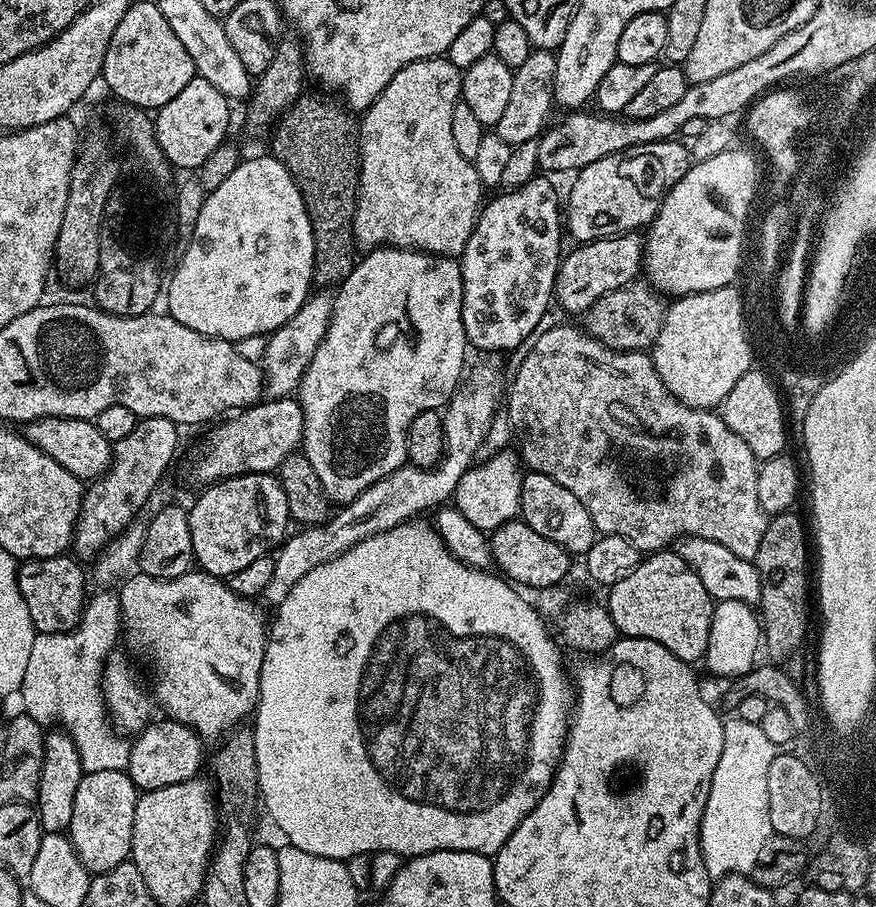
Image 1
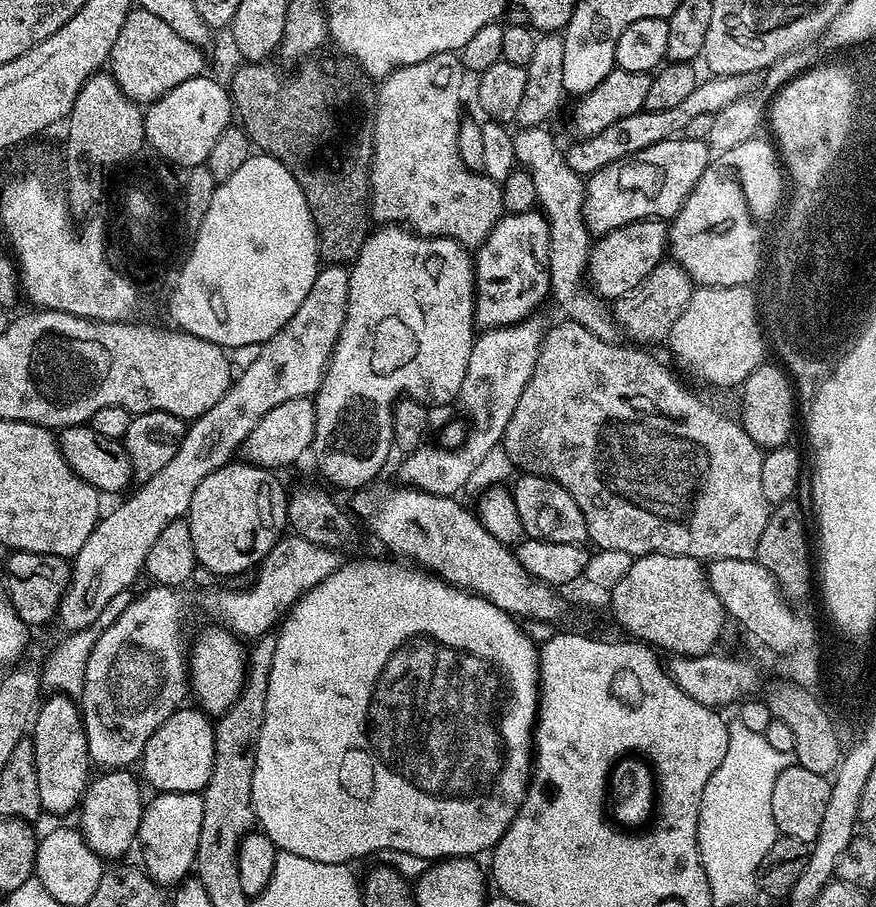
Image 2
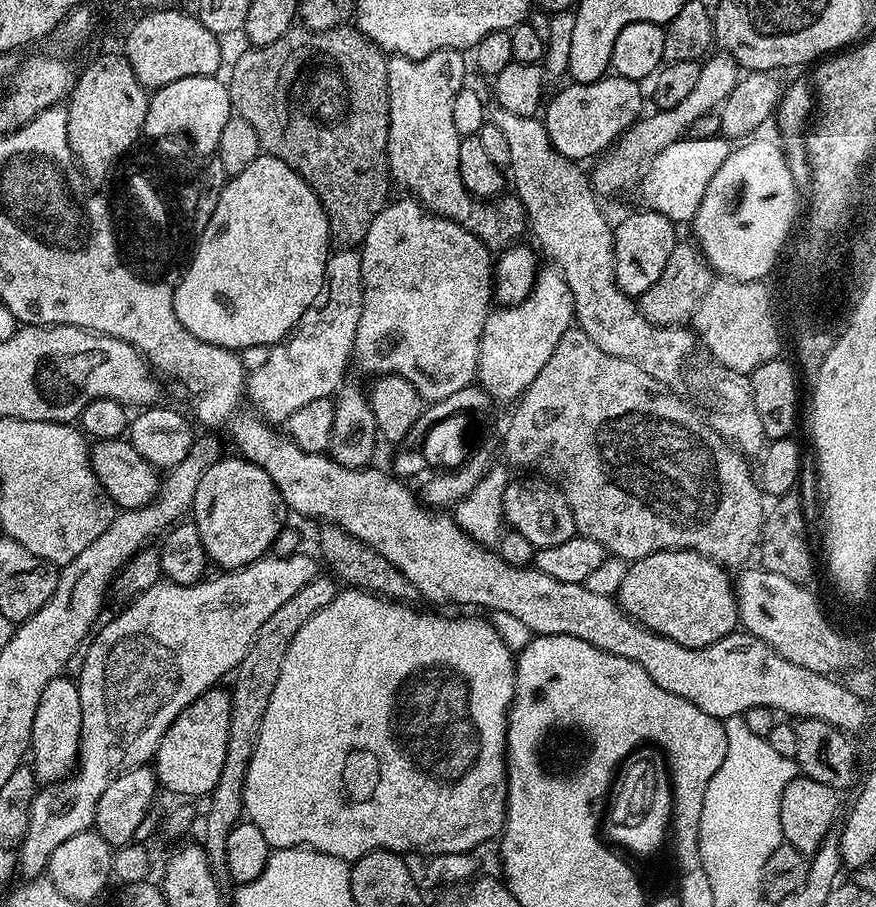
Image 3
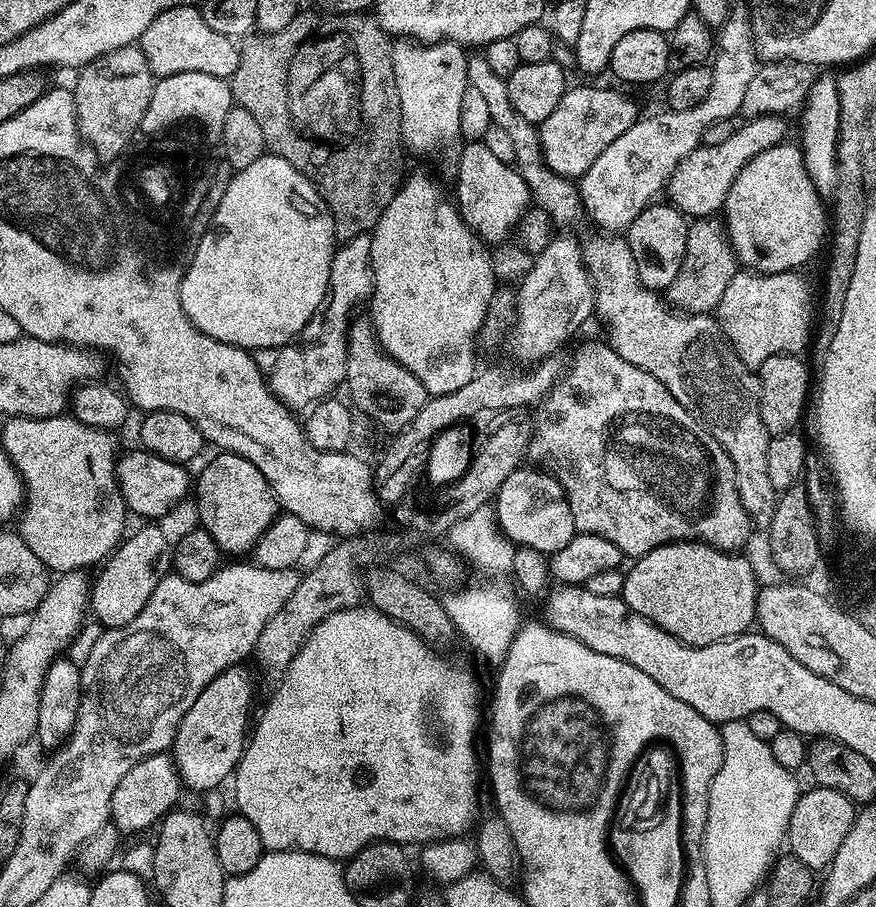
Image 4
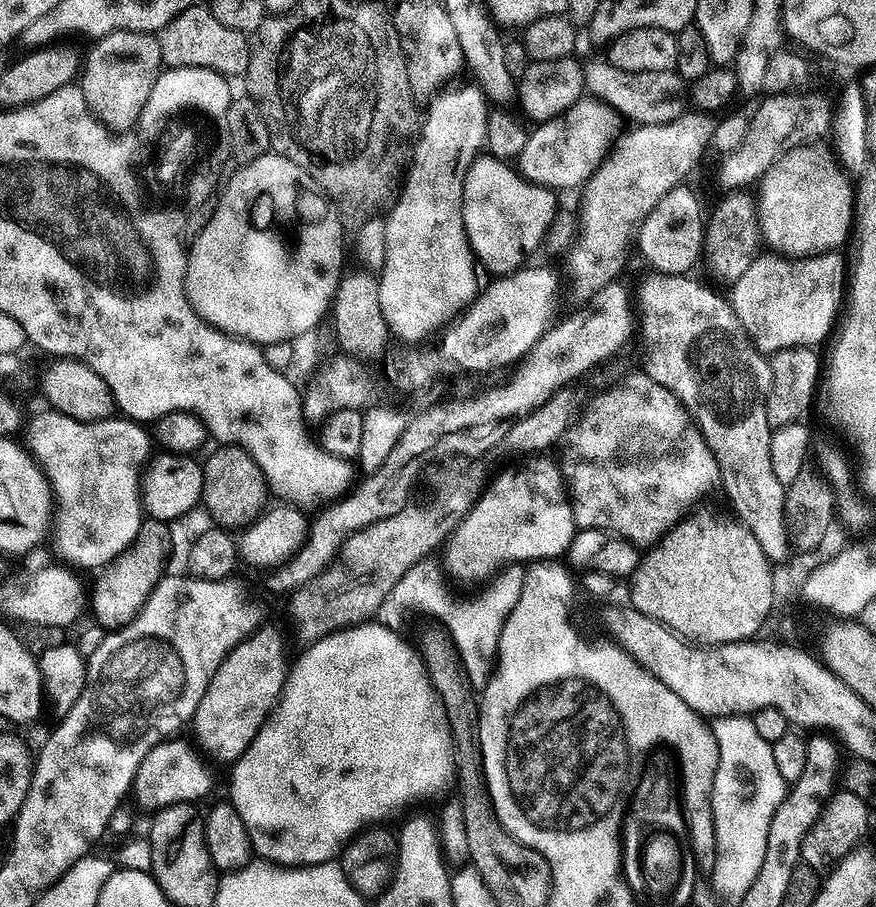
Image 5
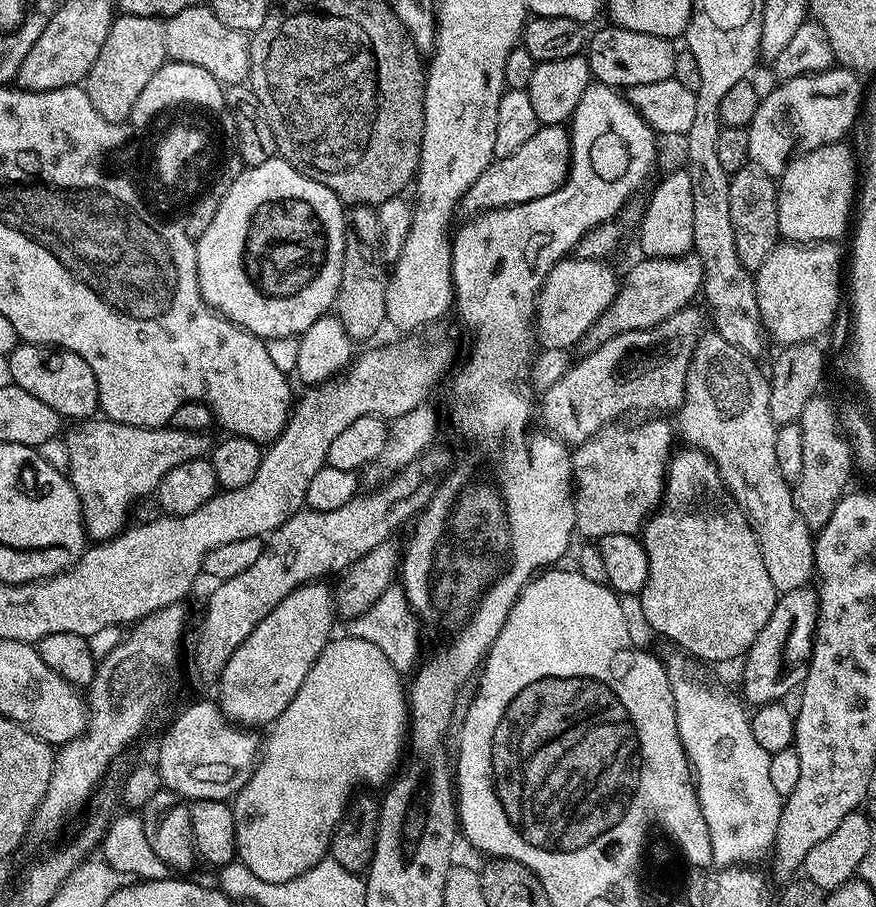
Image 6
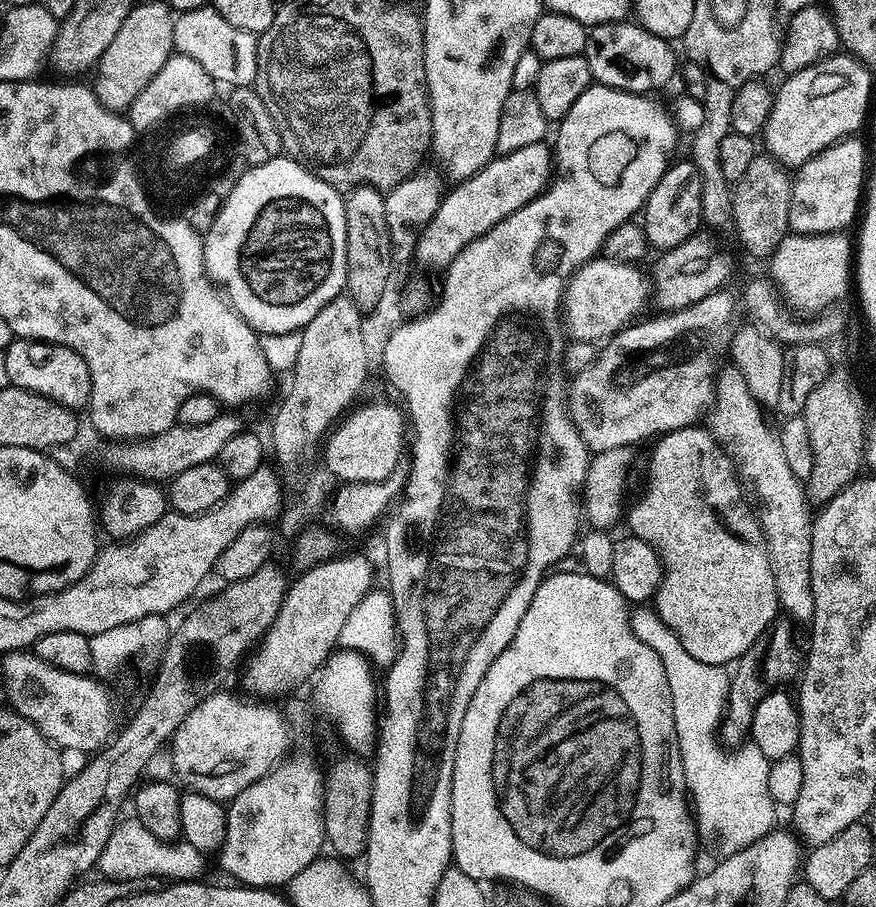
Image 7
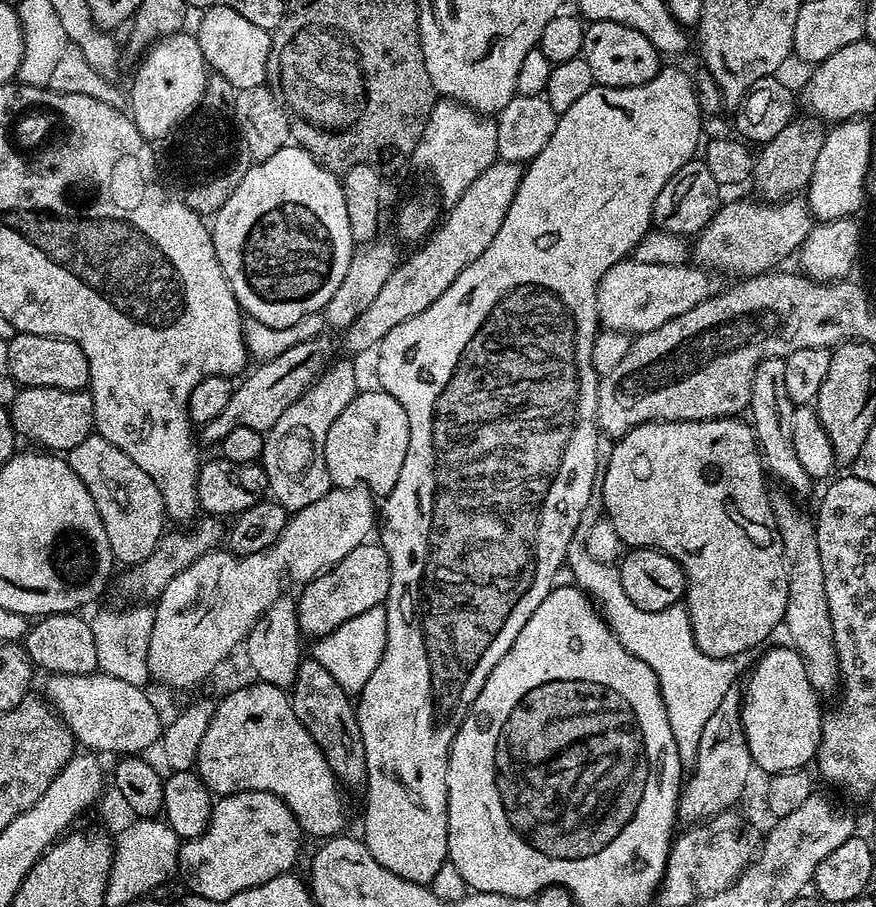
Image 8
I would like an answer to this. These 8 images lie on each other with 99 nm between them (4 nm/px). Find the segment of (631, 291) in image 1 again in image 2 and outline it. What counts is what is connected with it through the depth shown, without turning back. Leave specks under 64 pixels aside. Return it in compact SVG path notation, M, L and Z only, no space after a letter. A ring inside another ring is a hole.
M675 262L661 263L655 268L633 292L619 296L611 305L612 319L616 321L617 329L629 336L629 341L640 346L652 344L655 340L667 341L670 330L678 318L682 318L682 310L690 302L693 292L693 279L688 272Z

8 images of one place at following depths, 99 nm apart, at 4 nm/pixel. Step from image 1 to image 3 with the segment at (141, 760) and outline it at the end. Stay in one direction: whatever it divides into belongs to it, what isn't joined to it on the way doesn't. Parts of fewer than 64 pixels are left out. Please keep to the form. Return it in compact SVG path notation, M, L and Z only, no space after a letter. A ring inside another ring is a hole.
M224 686L209 688L198 697L162 734L162 742L158 742L158 750L154 757L154 771L161 789L173 792L176 796L201 796L207 797L214 790L218 778L222 774L222 764L226 762L226 742L230 734L230 710L232 697L229 689Z

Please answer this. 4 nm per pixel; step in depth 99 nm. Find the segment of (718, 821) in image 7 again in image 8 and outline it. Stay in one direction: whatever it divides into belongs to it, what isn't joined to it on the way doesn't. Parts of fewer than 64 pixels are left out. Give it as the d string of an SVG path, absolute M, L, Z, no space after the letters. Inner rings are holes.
M579 539L570 542L566 568L567 571L572 571L572 576L576 579L573 580L575 587L588 593L594 601L618 642L622 642L622 646L626 646L626 650L630 650L634 658L642 658L642 662L646 662L646 666L654 670L662 702L670 718L670 730L674 730L674 742L678 746L681 765L691 766L698 754L698 738L702 738L702 730L706 727L710 714L714 714L714 710L718 710L722 703L722 698L733 691L736 668L732 664L735 663L731 659L714 658L698 650L688 609L683 603L657 612L638 610L638 606L634 606L634 602L626 598L626 590L622 590L619 567L616 564L594 562L594 558L586 554Z

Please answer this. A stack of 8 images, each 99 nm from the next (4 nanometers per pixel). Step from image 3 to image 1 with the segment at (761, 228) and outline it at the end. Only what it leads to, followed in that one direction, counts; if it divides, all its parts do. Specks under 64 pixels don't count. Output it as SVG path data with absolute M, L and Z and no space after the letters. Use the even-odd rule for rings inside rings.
M733 146L722 154L714 154L714 158L695 161L684 177L669 190L658 214L647 225L642 272L647 283L657 292L679 298L690 296L694 288L707 288L710 291L713 285L724 284L736 271L745 213L757 179L751 151L747 147L740 147Z

